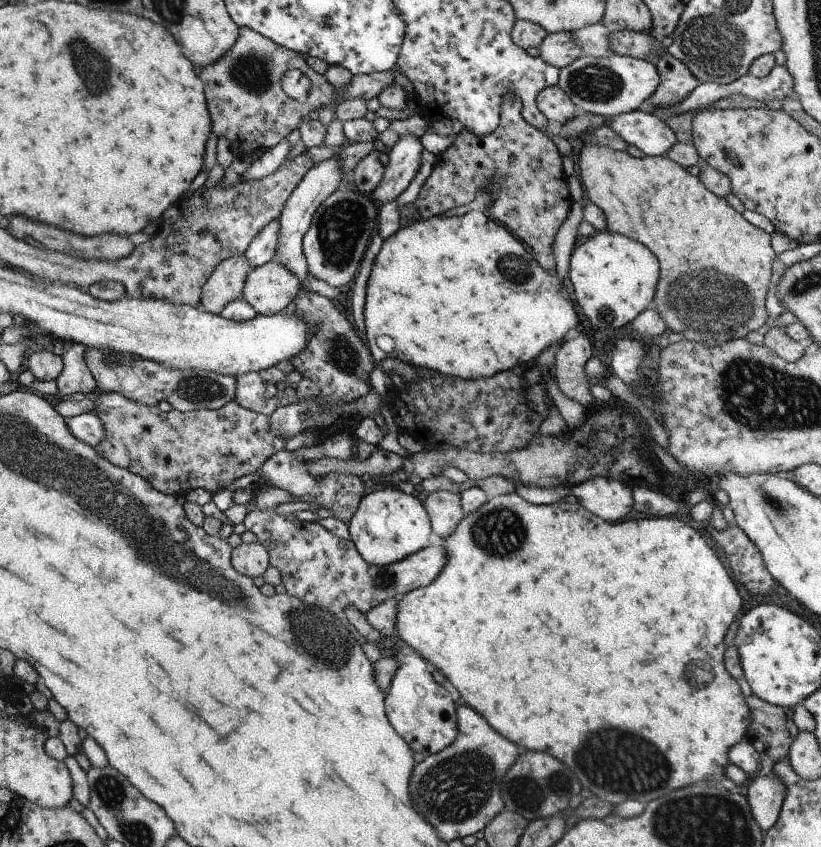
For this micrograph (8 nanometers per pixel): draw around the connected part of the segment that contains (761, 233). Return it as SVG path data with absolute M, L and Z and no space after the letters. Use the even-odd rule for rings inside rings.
M586 141L577 158L579 160L580 178L582 178L581 184L584 185L586 196L590 198L591 202L604 211L607 230L642 242L658 258L660 262L659 281L652 306L662 315L667 328L671 329L672 332L682 333L689 341L706 343L710 340L716 340L718 345L732 339L746 337L748 332L762 328L762 325L770 318L766 313L764 304L770 286L771 274L777 266L776 252L772 249L769 233L746 221L742 213L738 213L725 198L720 198L710 192L697 176L690 174L683 166L680 166L666 155L655 157L646 155L644 158L636 158L630 155L628 151L614 150L609 144L601 145L596 142Z

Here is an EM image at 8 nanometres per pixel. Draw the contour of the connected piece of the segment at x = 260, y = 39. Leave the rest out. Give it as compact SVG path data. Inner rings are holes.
M239 27L239 38L226 54L216 63L202 68L210 116L213 116L213 133L230 141L230 150L236 159L248 160L252 164L269 148L282 142L294 128L298 128L306 114L312 114L314 110L317 115L339 96L339 90L324 75L316 73L305 59L301 53L276 44L250 27ZM294 68L312 80L314 94L308 96L310 104L292 100L280 86L284 72Z

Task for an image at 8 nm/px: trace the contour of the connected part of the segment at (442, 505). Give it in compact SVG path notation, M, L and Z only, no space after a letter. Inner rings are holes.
M439 489L428 494L425 500L423 505L430 517L435 540L445 540L465 515L461 507L461 495Z

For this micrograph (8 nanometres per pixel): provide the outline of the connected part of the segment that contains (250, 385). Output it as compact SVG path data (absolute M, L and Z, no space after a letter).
M246 373L237 376L236 402L244 408L270 416L280 403L280 394L271 392L270 400L262 396L264 392L264 380L260 373Z

